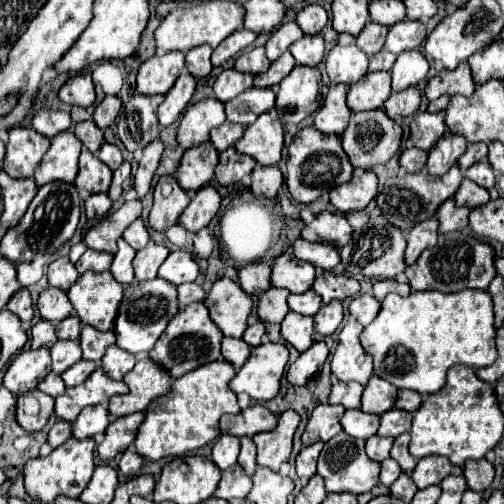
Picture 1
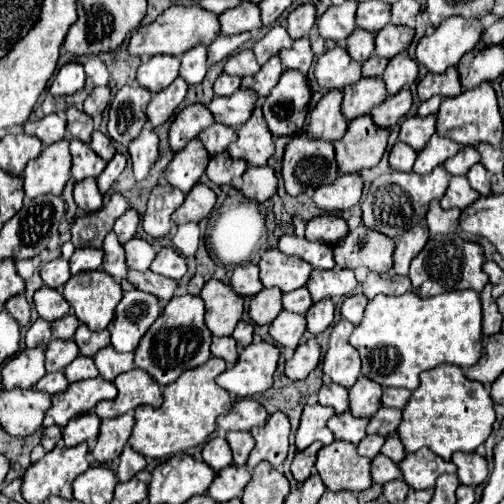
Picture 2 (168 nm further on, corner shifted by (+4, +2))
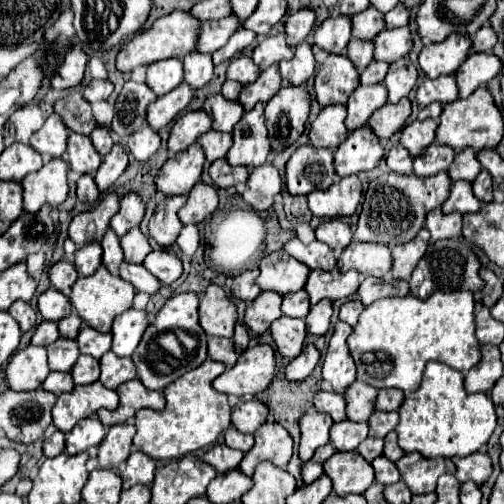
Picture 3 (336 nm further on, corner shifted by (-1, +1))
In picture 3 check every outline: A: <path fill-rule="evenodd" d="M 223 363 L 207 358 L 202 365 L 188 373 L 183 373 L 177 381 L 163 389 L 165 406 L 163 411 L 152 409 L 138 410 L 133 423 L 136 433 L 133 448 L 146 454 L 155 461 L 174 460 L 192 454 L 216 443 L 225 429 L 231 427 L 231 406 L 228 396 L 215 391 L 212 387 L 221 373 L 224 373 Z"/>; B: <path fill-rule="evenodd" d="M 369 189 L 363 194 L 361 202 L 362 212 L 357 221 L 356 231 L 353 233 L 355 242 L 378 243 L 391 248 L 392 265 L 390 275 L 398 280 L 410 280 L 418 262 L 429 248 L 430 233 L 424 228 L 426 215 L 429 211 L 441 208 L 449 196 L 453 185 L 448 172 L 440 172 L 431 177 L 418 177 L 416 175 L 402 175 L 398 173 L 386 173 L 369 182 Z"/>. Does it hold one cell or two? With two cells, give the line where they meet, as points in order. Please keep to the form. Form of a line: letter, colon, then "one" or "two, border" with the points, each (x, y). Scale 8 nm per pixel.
A: one
B: two, border (423, 228), (410, 240), (390, 247)

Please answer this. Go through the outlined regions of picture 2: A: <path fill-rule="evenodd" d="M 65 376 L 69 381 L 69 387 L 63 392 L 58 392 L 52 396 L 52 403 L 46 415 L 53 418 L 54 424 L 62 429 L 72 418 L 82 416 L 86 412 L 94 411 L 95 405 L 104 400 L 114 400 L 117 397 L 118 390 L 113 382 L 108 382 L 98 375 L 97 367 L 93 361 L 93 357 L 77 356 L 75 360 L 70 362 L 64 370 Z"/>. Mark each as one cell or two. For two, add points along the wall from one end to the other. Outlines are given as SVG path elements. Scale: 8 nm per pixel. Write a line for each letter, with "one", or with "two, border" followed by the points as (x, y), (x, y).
A: two, border (98, 375), (84, 379), (70, 383)

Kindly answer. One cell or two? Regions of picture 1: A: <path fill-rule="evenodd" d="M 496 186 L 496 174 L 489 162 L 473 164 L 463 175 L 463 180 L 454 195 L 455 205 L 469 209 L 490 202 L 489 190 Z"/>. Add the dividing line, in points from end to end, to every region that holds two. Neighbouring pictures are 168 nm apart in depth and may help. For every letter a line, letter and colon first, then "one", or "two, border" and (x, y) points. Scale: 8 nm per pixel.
A: two, border (464, 174), (475, 181), (487, 191)

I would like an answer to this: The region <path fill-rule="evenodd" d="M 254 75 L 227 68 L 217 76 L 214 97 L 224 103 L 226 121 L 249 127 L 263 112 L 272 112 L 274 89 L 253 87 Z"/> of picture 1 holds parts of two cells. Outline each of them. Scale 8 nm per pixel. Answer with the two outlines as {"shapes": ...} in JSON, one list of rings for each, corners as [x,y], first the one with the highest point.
{"shapes":[[[[234,67],[222,70],[213,85],[214,97],[221,103],[236,98],[241,92],[253,87],[253,78],[254,75],[238,72]]],[[[248,88],[224,103],[226,121],[249,127],[263,112],[272,112],[275,97],[274,89]]]]}

